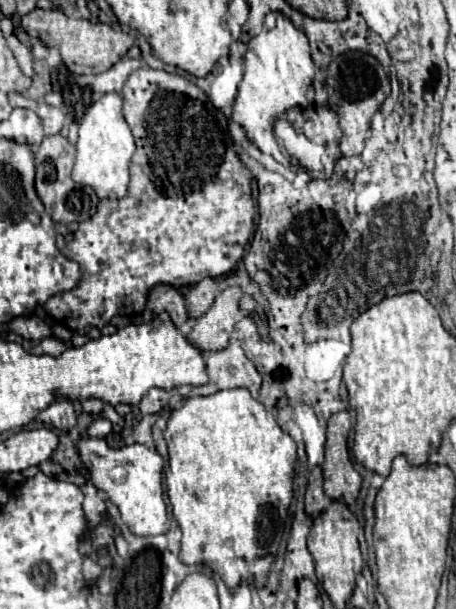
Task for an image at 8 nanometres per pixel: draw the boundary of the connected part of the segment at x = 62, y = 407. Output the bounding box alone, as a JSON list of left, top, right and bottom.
[38,394,76,430]

